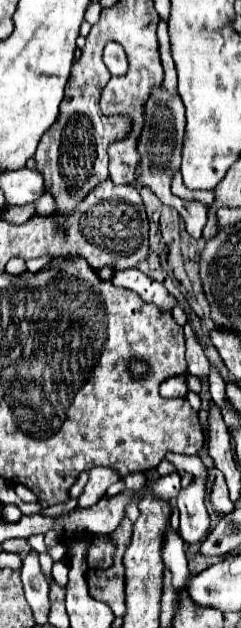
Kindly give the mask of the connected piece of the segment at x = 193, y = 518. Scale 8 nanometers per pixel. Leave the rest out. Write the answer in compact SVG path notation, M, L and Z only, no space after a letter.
M171 453L169 459L177 469L183 469L193 475L191 485L179 493L179 515L181 515L179 535L187 545L193 545L199 543L203 535L209 531L205 497L207 497L207 485L211 475L199 457L185 457Z

